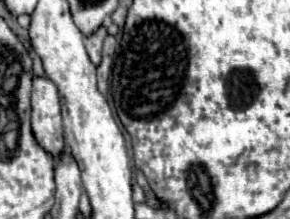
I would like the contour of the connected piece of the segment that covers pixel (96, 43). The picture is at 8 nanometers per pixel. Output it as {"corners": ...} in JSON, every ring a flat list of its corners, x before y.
{"corners":[[102,27,102,29,98,29,96,33,92,33,88,39,86,39,86,51,88,51,88,57,90,57,90,61,98,67,100,65,100,51,102,51,102,41,104,41,104,37,106,37,106,29]]}

